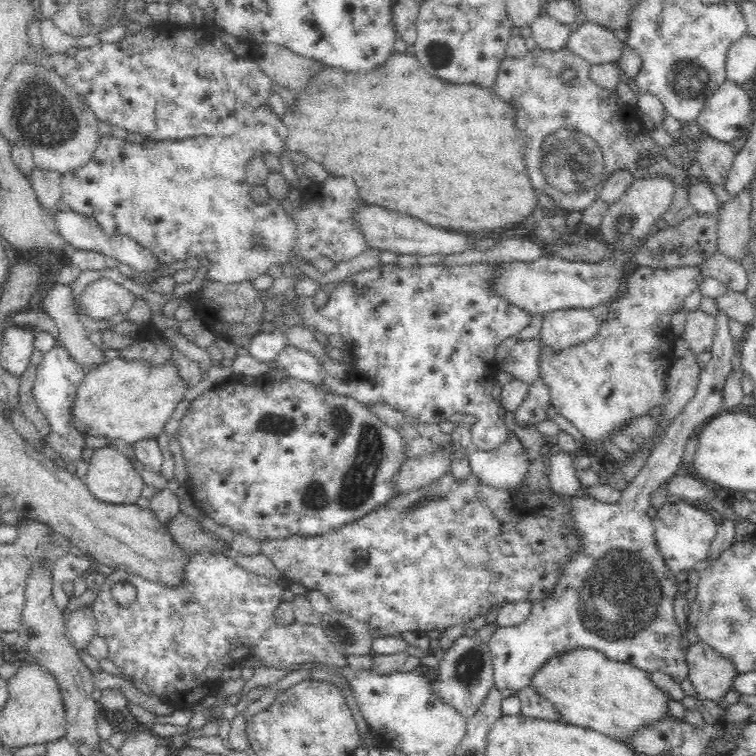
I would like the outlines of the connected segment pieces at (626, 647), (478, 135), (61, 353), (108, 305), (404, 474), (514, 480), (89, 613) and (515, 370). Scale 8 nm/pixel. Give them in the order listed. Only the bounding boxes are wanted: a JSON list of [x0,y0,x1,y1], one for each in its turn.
[[487,307,735,691],[282,51,538,235],[32,343,86,463],[81,277,135,321],[394,448,451,496],[466,434,530,491],[64,603,98,650],[498,337,540,386]]

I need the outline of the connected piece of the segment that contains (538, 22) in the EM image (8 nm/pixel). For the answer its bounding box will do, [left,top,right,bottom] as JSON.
[531,15,574,50]

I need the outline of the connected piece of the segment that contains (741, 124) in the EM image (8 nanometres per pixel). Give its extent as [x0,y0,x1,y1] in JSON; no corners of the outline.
[697,80,754,142]

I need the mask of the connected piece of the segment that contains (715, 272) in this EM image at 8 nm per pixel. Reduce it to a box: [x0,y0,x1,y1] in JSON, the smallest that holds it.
[698,252,746,292]

